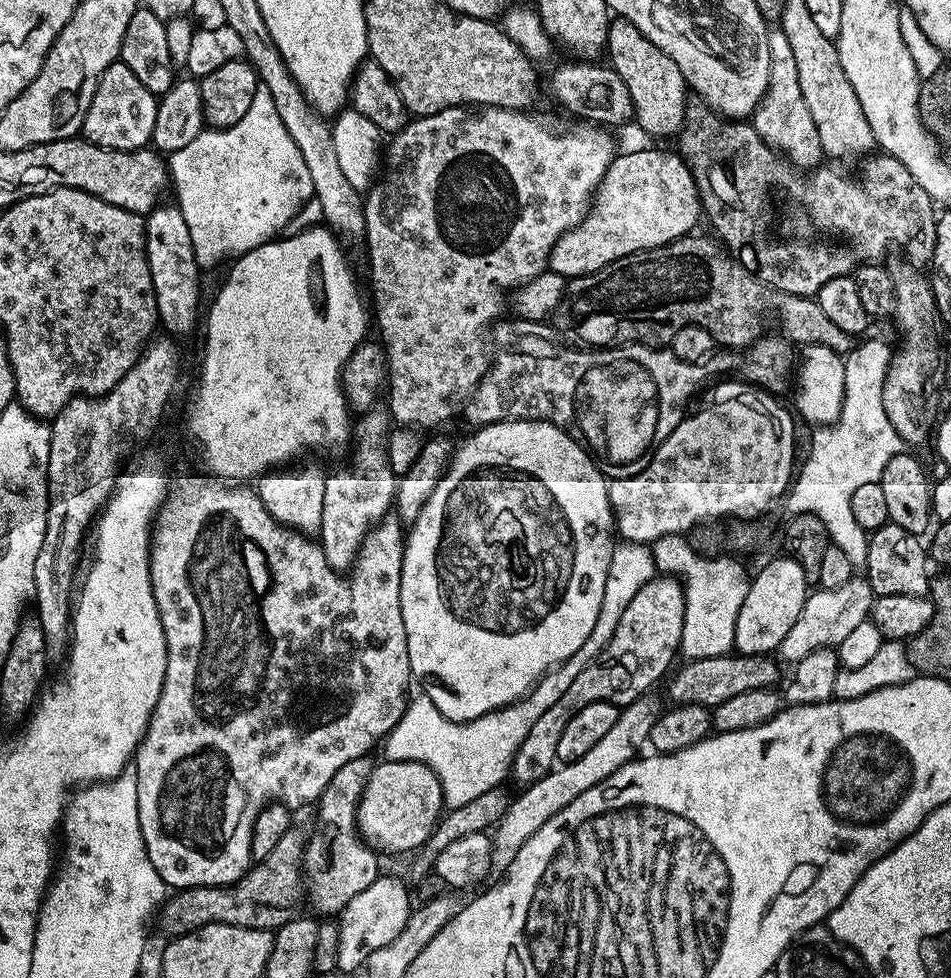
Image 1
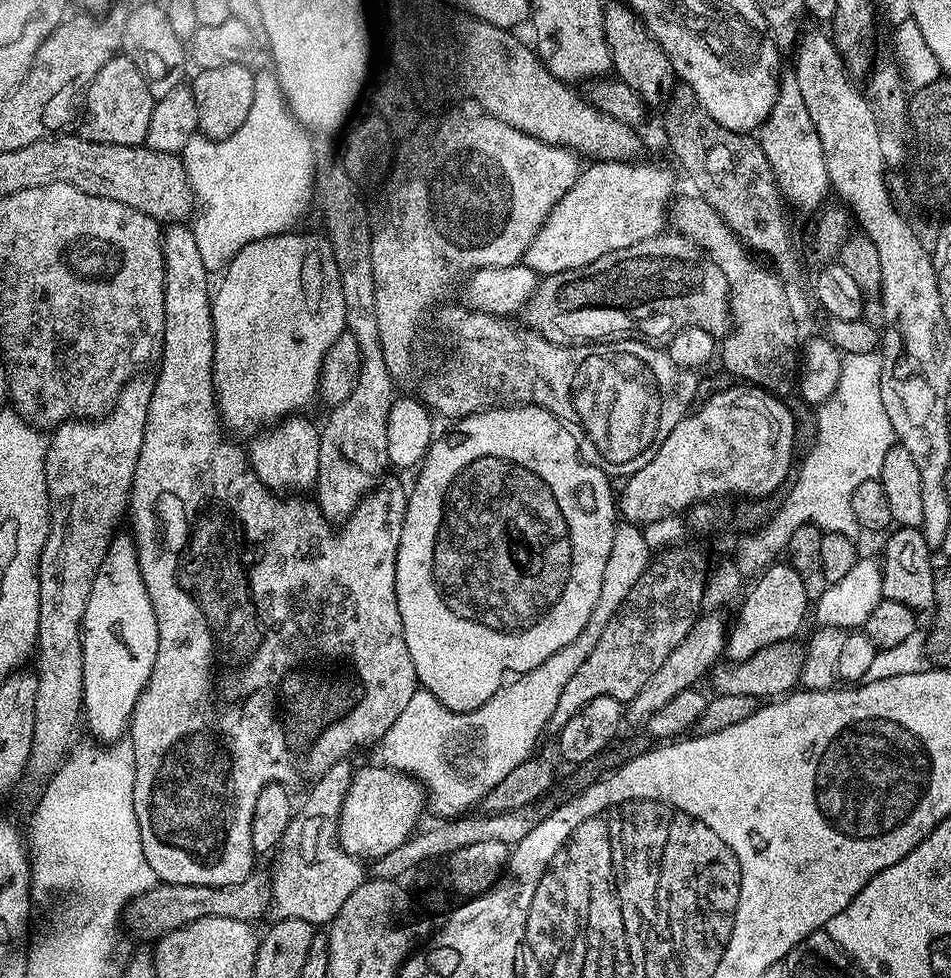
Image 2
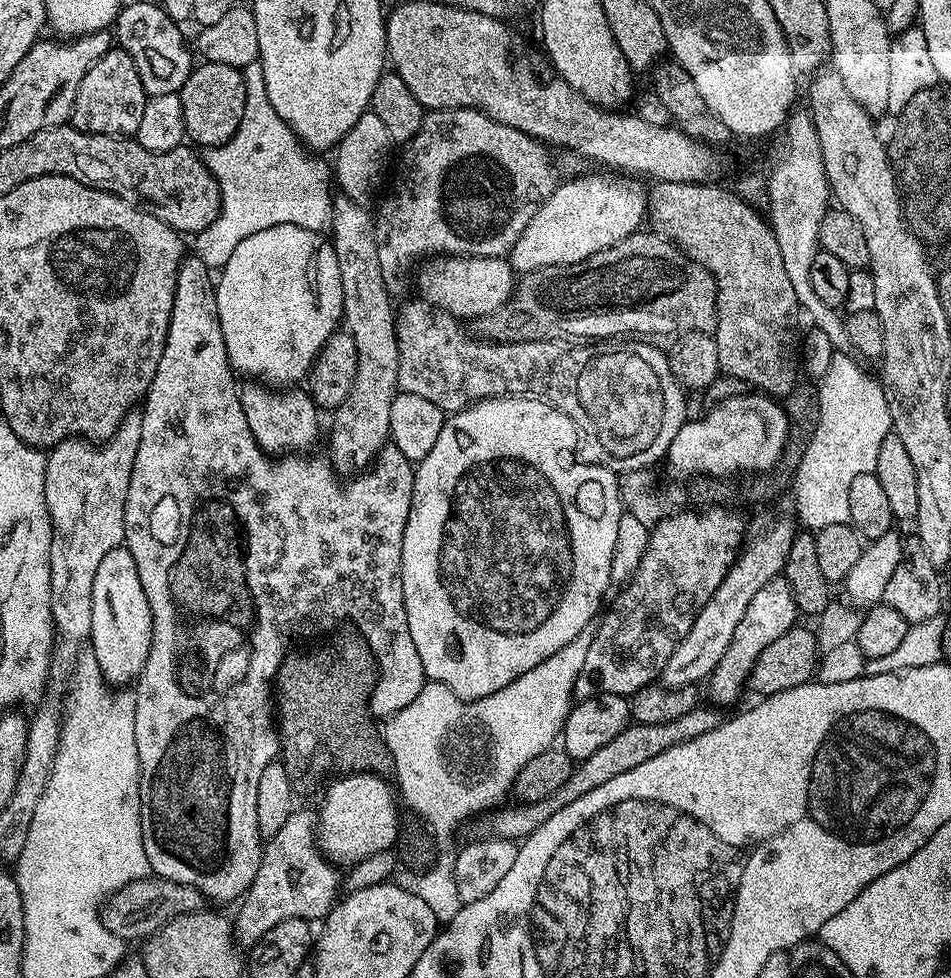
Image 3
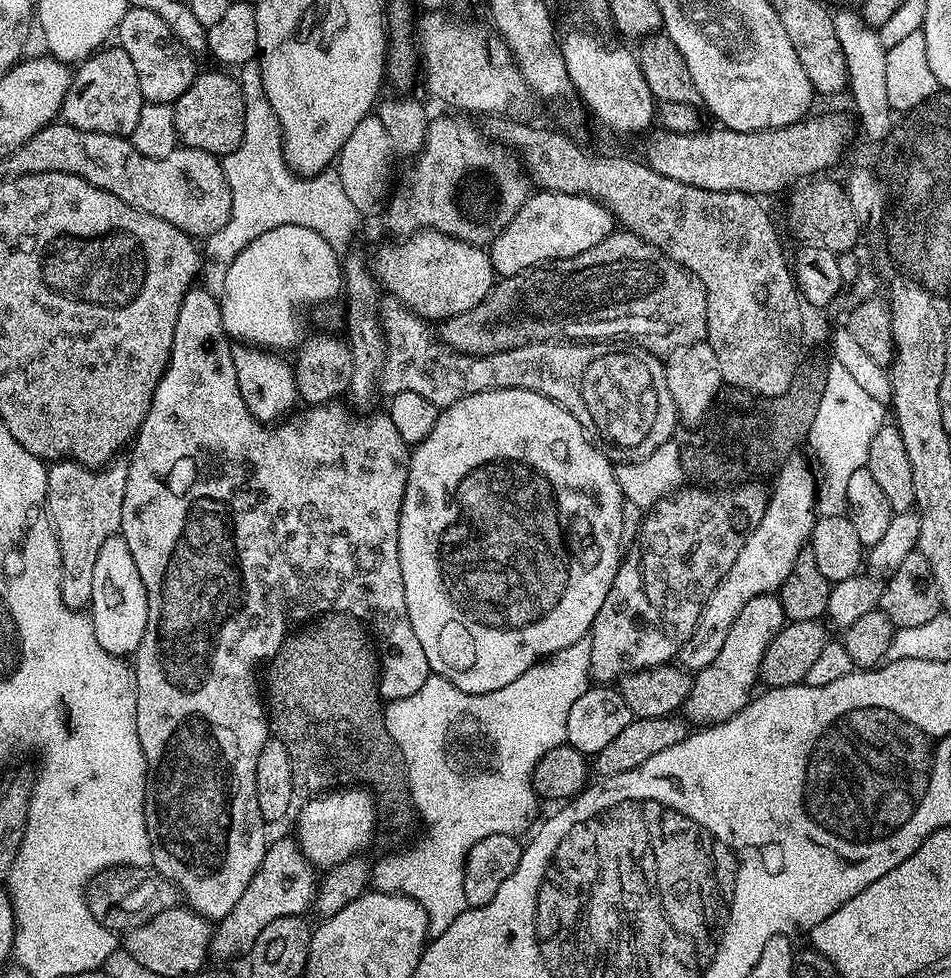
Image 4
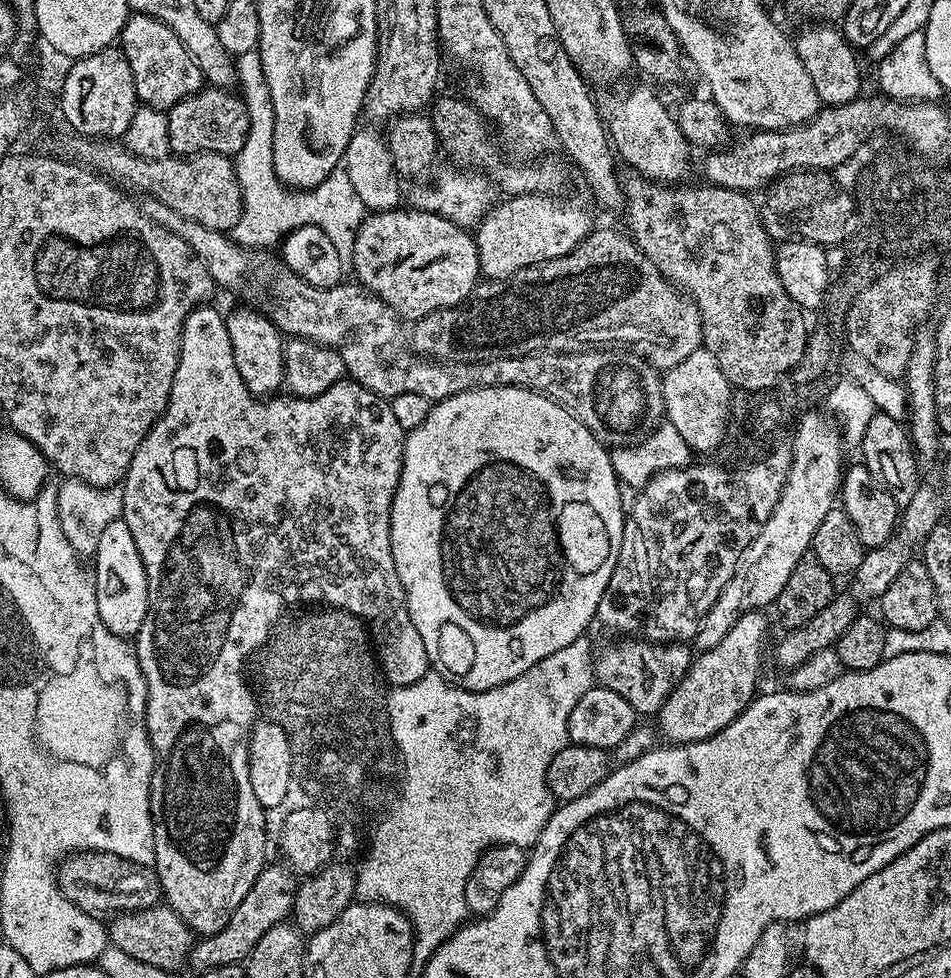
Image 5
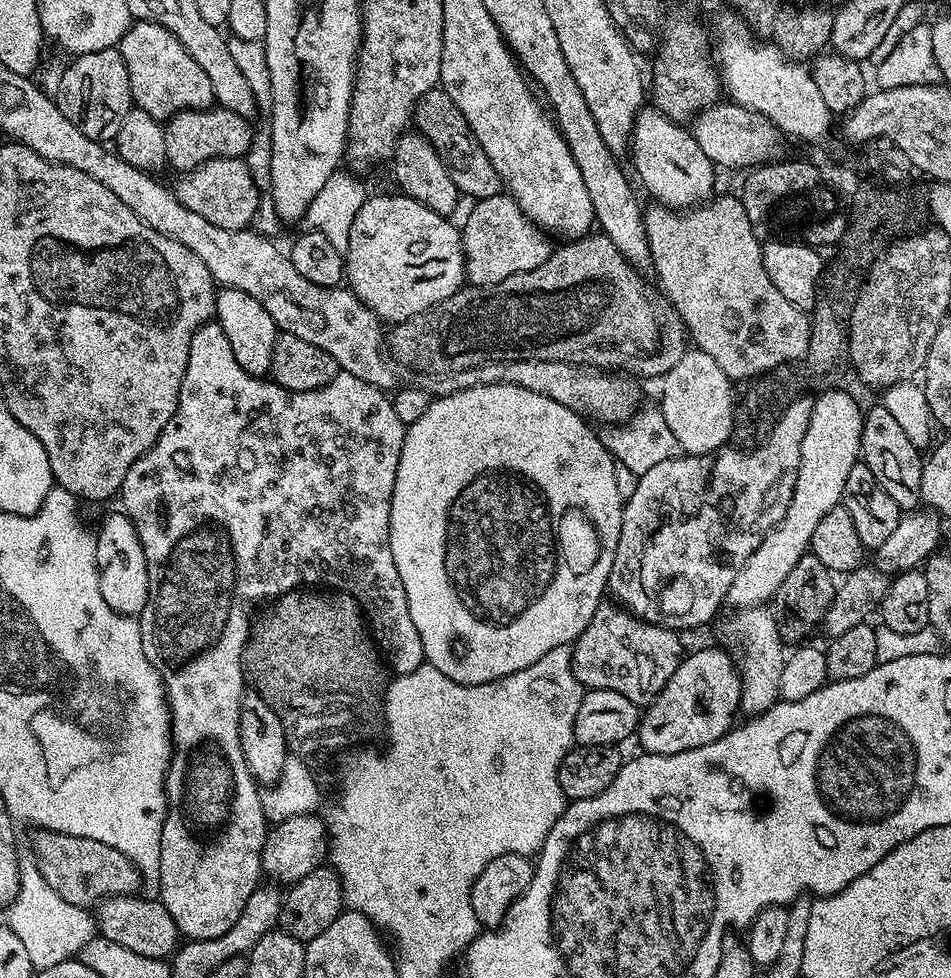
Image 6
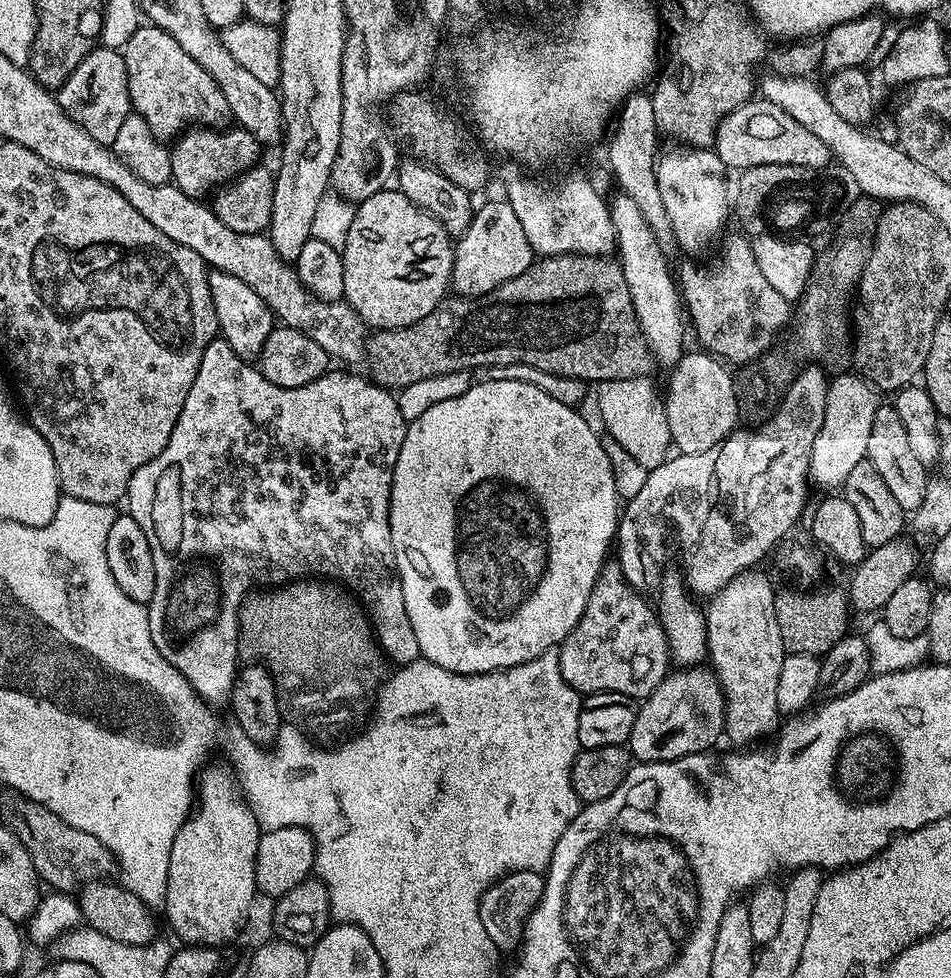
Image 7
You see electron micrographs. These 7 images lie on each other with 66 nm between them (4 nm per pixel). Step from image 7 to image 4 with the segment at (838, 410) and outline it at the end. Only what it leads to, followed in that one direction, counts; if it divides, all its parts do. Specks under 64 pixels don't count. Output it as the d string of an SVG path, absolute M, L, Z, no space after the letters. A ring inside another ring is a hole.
M800 454L793 455L781 465L770 484L768 505L762 514L762 522L754 526L750 538L746 538L746 546L734 558L734 566L730 566L730 574L718 582L714 594L706 602L702 614L698 618L698 626L694 634L680 647L679 667L695 674L701 668L710 666L718 650L722 650L722 642L726 642L726 634L730 634L730 626L734 626L734 618L742 614L742 606L750 602L750 598L758 598L767 592L775 593L784 584L784 580L794 570L794 562L798 554L812 538L812 527L816 525L816 493L818 480L808 469L806 461Z

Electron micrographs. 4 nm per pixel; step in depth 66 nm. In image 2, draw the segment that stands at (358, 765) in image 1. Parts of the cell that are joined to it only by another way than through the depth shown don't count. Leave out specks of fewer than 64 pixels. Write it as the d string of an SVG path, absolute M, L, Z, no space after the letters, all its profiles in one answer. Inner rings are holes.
M348 758L340 760L315 781L316 789L309 794L304 809L293 815L280 838L274 852L276 869L270 872L270 908L273 913L277 912L277 917L327 926L342 908L342 902L346 902L346 898L350 898L366 879L365 865L340 847L329 833L329 837L324 833L324 815L337 811L352 781L354 764L351 762Z

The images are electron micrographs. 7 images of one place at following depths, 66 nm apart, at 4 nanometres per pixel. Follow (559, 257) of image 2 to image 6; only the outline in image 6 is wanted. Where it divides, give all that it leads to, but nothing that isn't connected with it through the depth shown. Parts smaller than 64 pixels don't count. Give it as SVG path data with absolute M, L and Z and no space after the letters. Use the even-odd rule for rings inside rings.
M510 195L491 196L471 206L462 223L464 274L471 287L489 288L510 278L510 274L534 270L534 266L542 266L554 251L554 244L547 240L549 237L528 220Z

